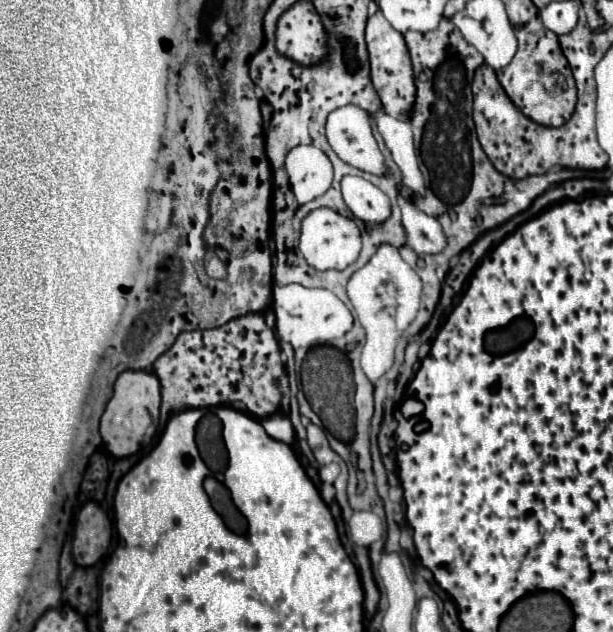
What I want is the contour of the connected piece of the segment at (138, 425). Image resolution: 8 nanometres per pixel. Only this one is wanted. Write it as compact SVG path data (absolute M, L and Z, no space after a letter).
M123 372L115 382L115 392L111 400L107 402L107 408L101 416L99 432L103 438L103 444L107 452L115 458L125 458L131 454L137 454L145 446L151 444L157 424L155 418L159 418L159 380L153 372Z

